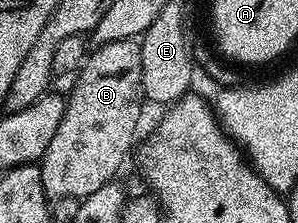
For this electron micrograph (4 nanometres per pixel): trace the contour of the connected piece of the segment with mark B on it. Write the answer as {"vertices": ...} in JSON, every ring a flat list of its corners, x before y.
{"vertices":[[138,40,105,43,90,50,83,62,83,68,74,78,75,86,71,94,66,94,65,115,61,119,61,127,57,127,57,135,49,142,45,155,41,158,39,170,41,183,48,198,74,197,82,199,101,191,103,185,112,184,135,141,135,132,139,129,139,116,143,113,145,98,141,79,141,45]]}

